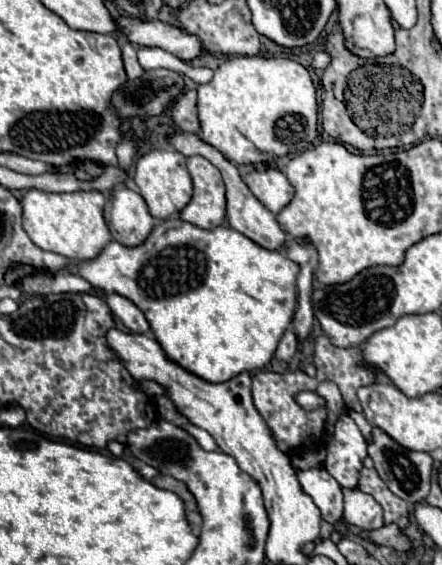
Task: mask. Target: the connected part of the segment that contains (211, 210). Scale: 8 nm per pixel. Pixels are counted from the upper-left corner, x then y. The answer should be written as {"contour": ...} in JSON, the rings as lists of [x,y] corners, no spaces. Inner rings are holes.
{"contour":[[[189,156],[187,168],[193,178],[193,198],[179,212],[179,218],[213,230],[225,220],[225,186],[221,172],[203,156]]]}

